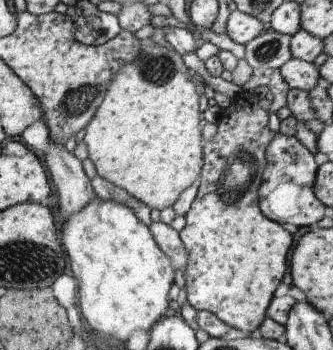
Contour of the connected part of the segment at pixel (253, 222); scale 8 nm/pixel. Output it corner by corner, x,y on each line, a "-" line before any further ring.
244,90
238,93
235,97
232,97
228,107
222,109
221,117
218,119
217,123
217,133
211,138
210,141
205,141
203,143
203,155
204,163
201,167
201,172
199,175
200,186
198,187
197,195
191,204
190,210
185,215
185,226
184,229
179,231
180,239
184,244
184,247
188,253
188,265
186,265
185,271
185,286
186,286
186,297
187,301
190,303
194,309
206,310
212,312
220,321
228,324
230,327
244,331
244,333
251,334
256,329
259,329
262,321
264,321
266,315
267,307
274,298
274,291
276,287
283,281
286,280
286,259
288,259
288,251
292,247
292,235
290,231
284,227
284,224
272,221
268,219
258,205
258,188
262,183
262,174
264,169
266,169
266,147
268,143
272,141
273,137
276,135
286,135
286,137
296,137
296,124
297,119
290,115
286,119
281,120
279,131
273,132
268,127
268,111
262,109
258,104
257,96
250,94

